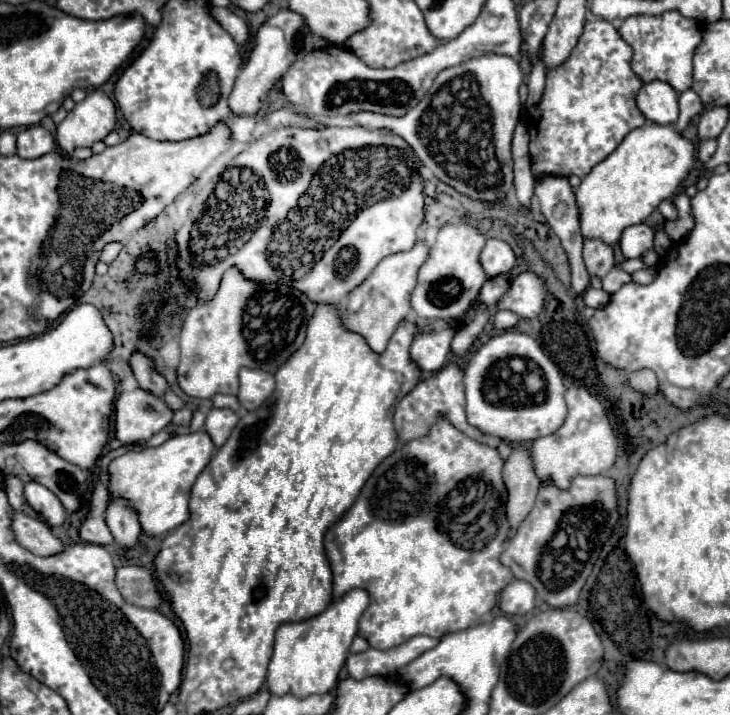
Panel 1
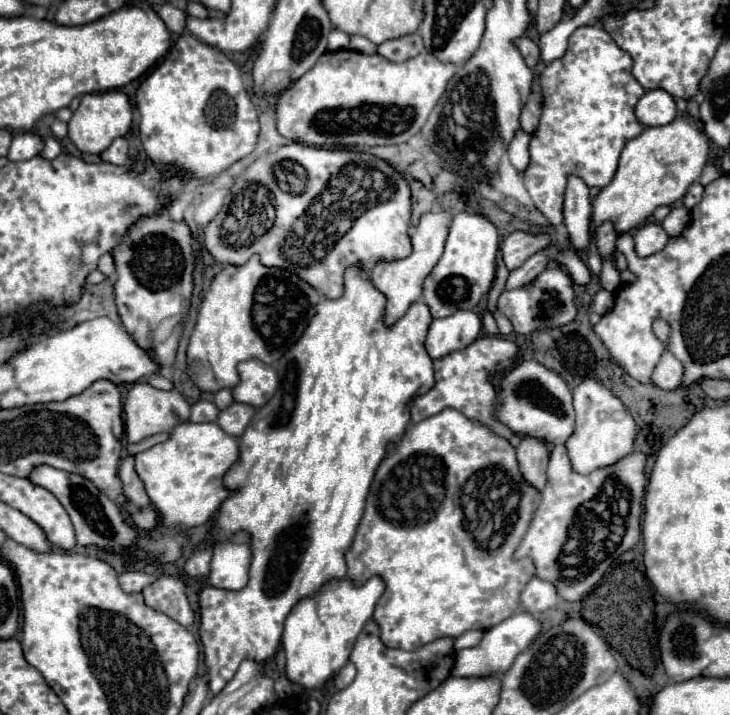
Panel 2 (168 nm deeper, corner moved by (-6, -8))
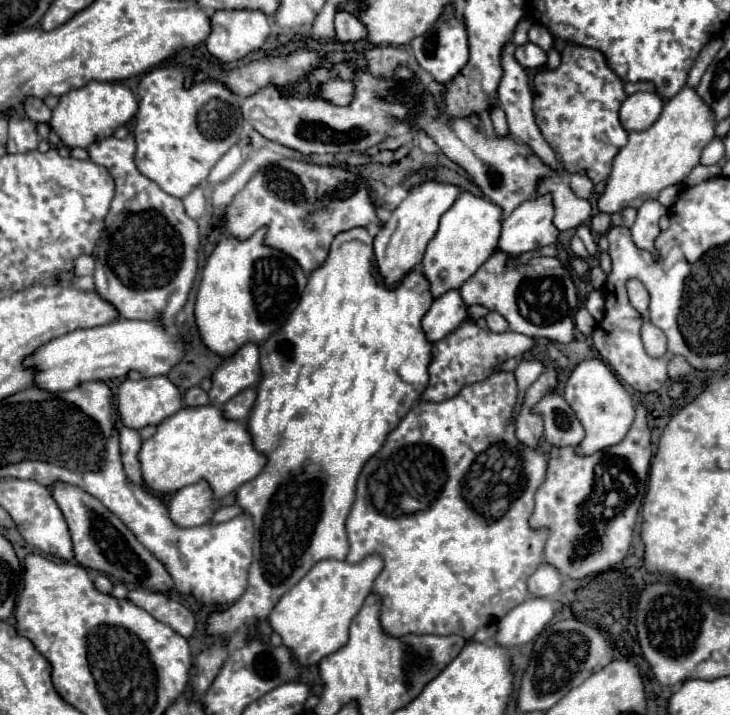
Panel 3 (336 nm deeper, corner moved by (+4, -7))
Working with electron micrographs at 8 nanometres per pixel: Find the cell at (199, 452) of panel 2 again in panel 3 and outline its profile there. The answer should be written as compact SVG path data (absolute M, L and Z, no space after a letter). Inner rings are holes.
M205 405L195 409L183 407L177 415L161 421L157 433L143 441L139 463L145 487L157 495L169 497L179 489L197 483L197 479L209 479L209 487L213 487L213 495L217 495L219 501L257 477L265 465L265 457L255 451L243 423L227 421L221 409Z

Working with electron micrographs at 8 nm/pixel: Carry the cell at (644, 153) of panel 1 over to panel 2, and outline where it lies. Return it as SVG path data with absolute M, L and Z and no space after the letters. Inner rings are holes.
M677 116L673 122L669 122L665 126L645 128L637 138L633 138L625 144L621 158L619 158L619 168L617 168L613 180L609 182L609 186L601 188L597 198L593 198L593 222L595 222L595 226L599 226L605 220L613 220L619 234L631 232L641 222L645 222L657 206L663 206L663 204L671 206L671 204L679 202L683 198L685 190L693 182L699 180L707 160L709 160L709 138L703 132L699 120L695 120L693 116Z

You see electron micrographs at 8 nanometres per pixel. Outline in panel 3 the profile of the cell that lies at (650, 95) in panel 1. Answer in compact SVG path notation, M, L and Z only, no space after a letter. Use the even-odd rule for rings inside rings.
M633 93L629 95L619 111L621 125L625 131L643 131L649 129L661 115L663 101L655 93Z

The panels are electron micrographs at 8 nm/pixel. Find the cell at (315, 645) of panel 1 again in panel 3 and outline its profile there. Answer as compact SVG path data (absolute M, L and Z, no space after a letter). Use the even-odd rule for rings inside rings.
M369 555L355 565L325 559L313 565L311 571L279 599L269 615L269 623L273 631L281 635L283 645L301 659L301 667L317 665L325 655L331 655L347 643L349 623L361 609L365 597L371 593L381 569L383 561L377 555Z

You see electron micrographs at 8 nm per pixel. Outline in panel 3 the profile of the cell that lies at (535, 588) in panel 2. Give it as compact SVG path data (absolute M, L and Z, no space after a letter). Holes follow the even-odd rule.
M541 565L529 579L527 579L527 589L533 597L553 597L557 589L561 587L561 575L557 569L551 565Z

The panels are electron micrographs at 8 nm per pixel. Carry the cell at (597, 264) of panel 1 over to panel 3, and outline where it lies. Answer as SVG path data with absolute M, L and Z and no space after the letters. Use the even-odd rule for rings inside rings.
M597 213L597 215L591 217L591 233L593 233L595 237L605 235L605 233L609 231L609 227L611 227L611 217L609 217L609 215Z

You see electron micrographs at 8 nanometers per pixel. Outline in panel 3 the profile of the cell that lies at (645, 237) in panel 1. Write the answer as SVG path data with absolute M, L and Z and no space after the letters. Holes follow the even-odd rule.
M647 201L639 207L637 219L631 227L631 239L639 249L653 249L653 243L659 235L659 217L667 209L659 201Z

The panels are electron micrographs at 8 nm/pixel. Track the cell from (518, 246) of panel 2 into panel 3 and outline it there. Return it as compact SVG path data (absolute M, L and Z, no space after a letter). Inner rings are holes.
M549 195L521 203L503 221L497 249L511 257L519 257L525 251L541 249L555 243L559 231L553 227L551 219L553 205Z

